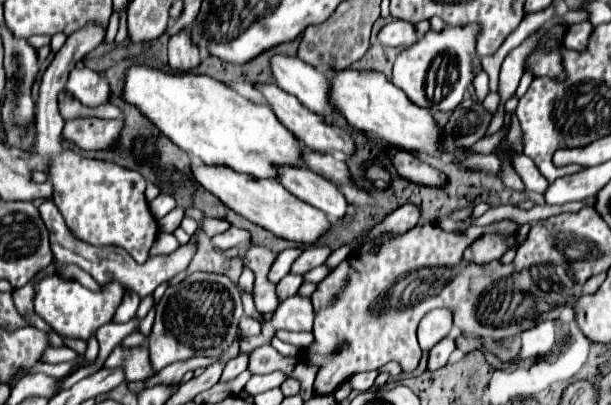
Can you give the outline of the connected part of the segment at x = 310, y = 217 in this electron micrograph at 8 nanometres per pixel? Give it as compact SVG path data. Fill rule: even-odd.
M192 164L192 172L194 172L196 182L202 188L206 188L208 192L212 192L214 196L218 196L228 208L232 208L246 220L270 230L272 234L276 234L284 240L290 240L290 242L296 242L302 246L310 246L330 232L330 220L326 218L326 214L322 214L322 210L302 202L300 198L294 198L294 194L290 194L280 182L256 180L256 178L238 174L224 166Z

